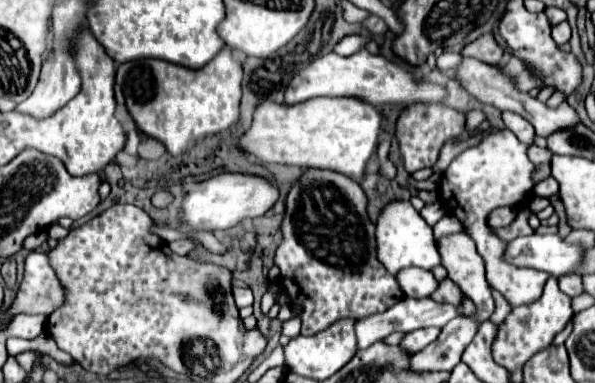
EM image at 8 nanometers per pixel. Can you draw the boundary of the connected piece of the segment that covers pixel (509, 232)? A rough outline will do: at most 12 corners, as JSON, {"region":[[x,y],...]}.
{"region":[[524,207],[512,225],[496,229],[500,239],[512,241],[520,235],[530,235],[534,229],[528,225],[532,215]]}

